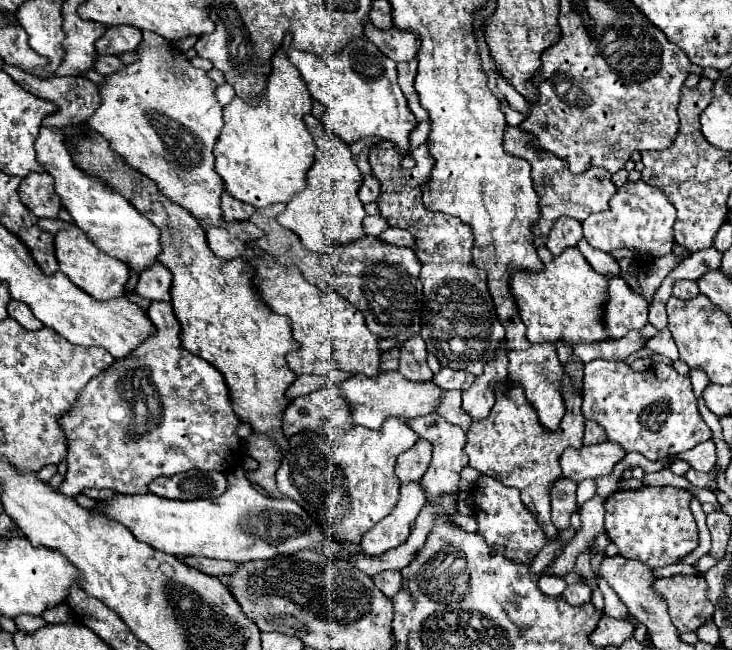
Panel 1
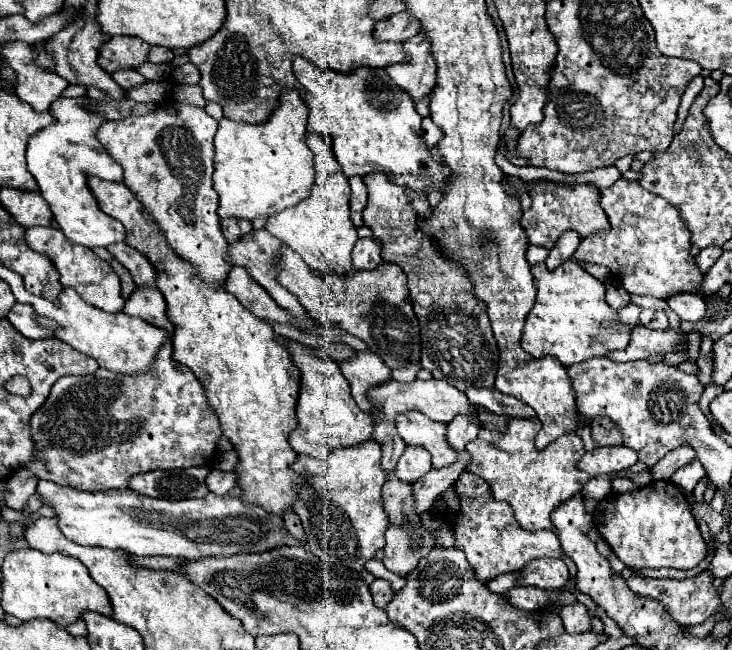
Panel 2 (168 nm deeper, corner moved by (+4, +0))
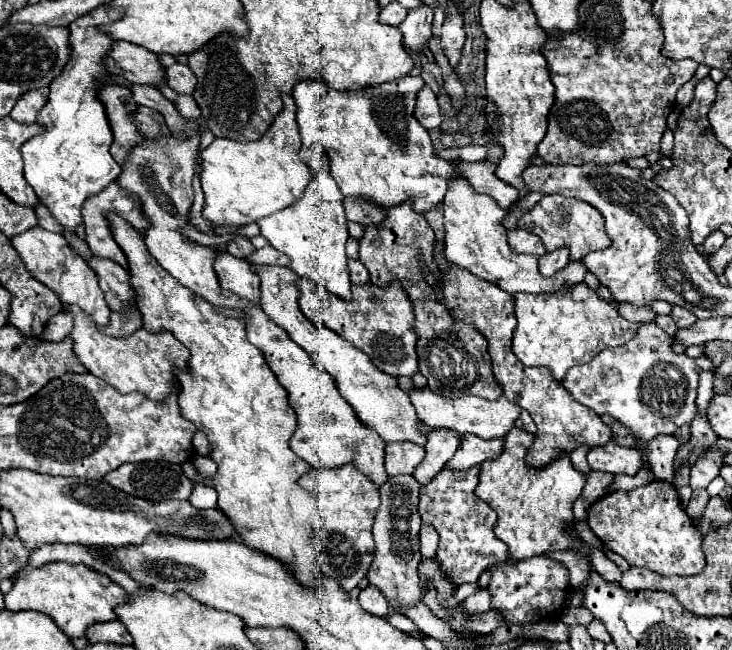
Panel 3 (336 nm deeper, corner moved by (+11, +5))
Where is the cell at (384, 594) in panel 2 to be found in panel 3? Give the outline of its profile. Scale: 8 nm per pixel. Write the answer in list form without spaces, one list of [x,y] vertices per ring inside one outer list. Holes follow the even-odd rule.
[[[366,587],[364,591],[360,591],[358,595],[358,603],[364,611],[368,611],[370,615],[386,615],[388,613],[388,603],[384,599],[384,595],[380,595],[380,591],[376,591],[376,587]]]

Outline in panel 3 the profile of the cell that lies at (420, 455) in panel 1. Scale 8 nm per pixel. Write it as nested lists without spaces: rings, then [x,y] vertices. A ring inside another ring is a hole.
[[[410,441],[386,445],[386,473],[388,475],[412,473],[422,459],[424,459],[422,445],[416,445]]]

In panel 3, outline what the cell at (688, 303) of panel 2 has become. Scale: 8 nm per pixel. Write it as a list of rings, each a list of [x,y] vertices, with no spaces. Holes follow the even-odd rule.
[[[672,307],[672,319],[674,319],[678,329],[692,327],[694,321],[696,321],[696,317],[690,311],[684,311],[684,307]]]

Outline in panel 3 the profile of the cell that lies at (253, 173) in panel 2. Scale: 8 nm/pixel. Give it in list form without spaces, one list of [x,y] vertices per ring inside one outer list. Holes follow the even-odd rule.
[[[284,95],[284,109],[264,133],[264,139],[252,143],[214,139],[200,155],[200,179],[204,189],[202,217],[218,227],[240,227],[296,203],[312,179],[312,171],[300,161],[298,149],[300,135],[296,125],[296,105],[290,95]]]

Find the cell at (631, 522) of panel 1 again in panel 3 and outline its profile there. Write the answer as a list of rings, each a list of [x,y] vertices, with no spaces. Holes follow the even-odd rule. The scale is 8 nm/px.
[[[652,481],[652,483],[632,489],[632,491],[612,491],[588,509],[586,521],[588,521],[590,529],[596,533],[596,537],[600,537],[602,543],[610,551],[624,557],[632,567],[646,567],[664,577],[672,577],[672,575],[684,577],[684,575],[702,573],[702,569],[706,565],[704,553],[700,547],[702,535],[700,535],[698,527],[694,525],[694,521],[688,517],[688,513],[682,509],[676,487],[666,481]]]

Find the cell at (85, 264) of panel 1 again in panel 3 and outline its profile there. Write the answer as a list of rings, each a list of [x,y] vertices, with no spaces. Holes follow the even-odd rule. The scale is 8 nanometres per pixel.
[[[34,227],[34,229],[28,229],[28,231],[12,237],[12,247],[18,251],[18,255],[24,261],[26,269],[30,271],[30,275],[36,281],[48,285],[60,297],[60,301],[64,305],[76,305],[76,307],[80,307],[100,327],[108,325],[110,309],[106,307],[106,301],[104,301],[104,295],[100,291],[96,273],[68,245],[68,241],[64,239],[64,235],[50,233],[50,231],[42,229],[42,227]]]

